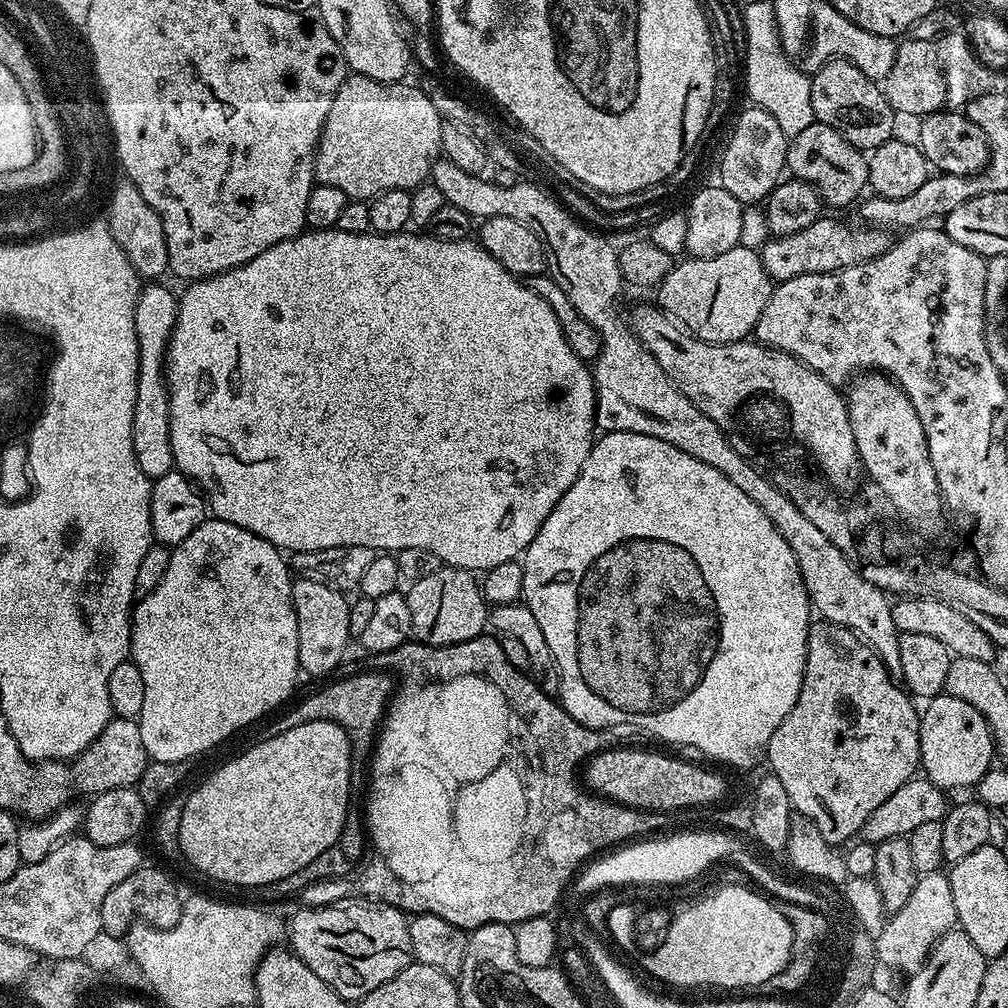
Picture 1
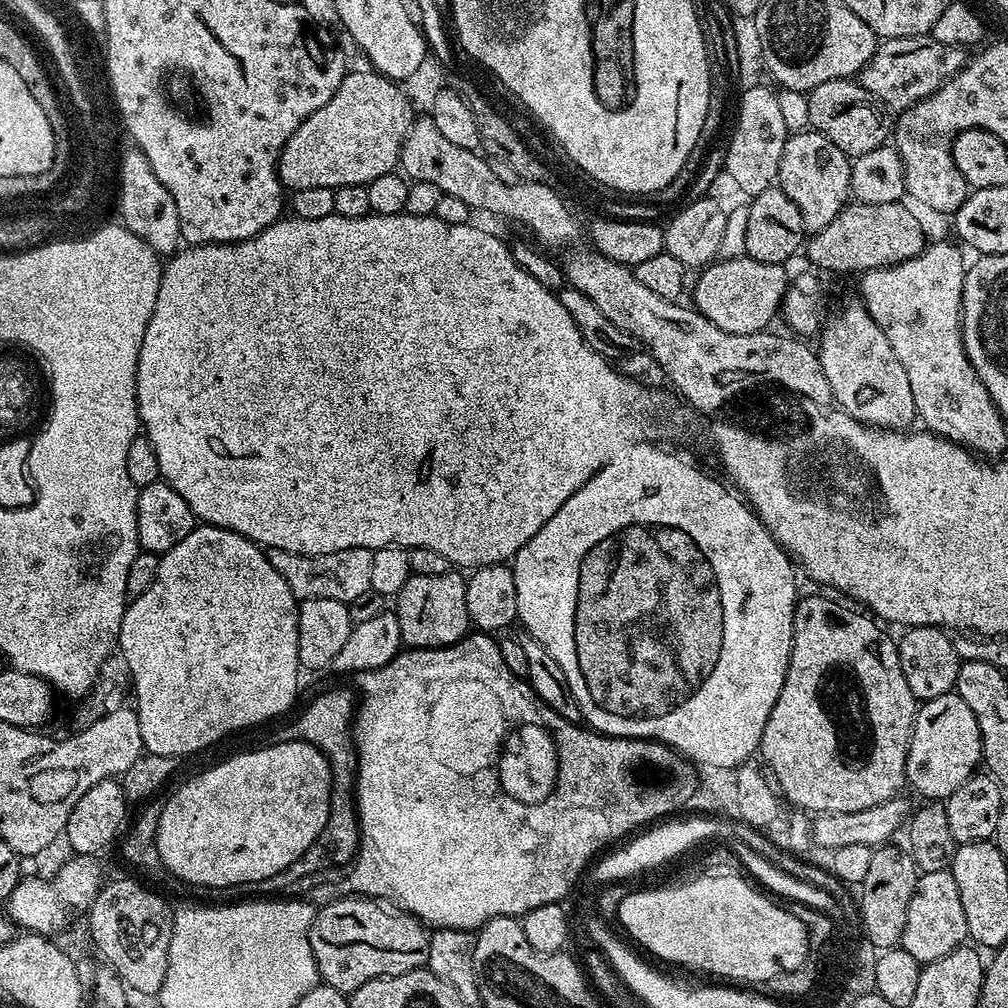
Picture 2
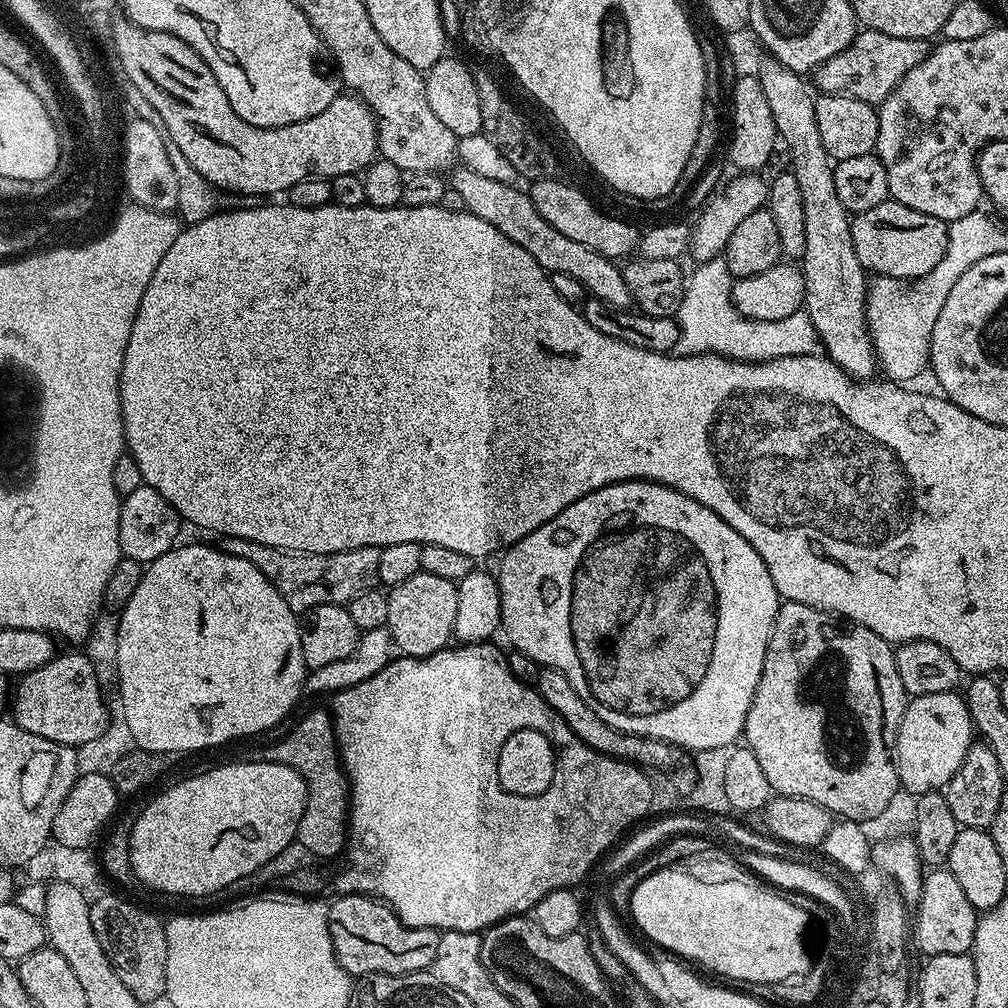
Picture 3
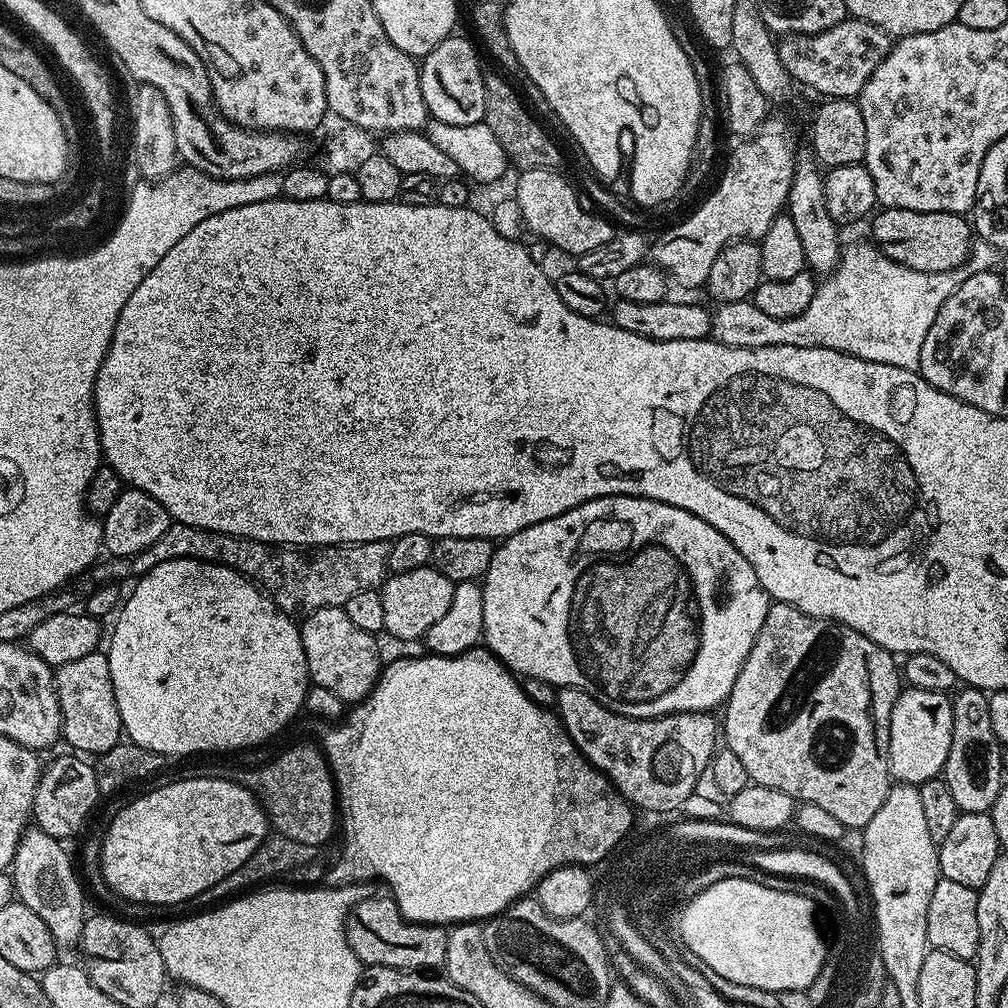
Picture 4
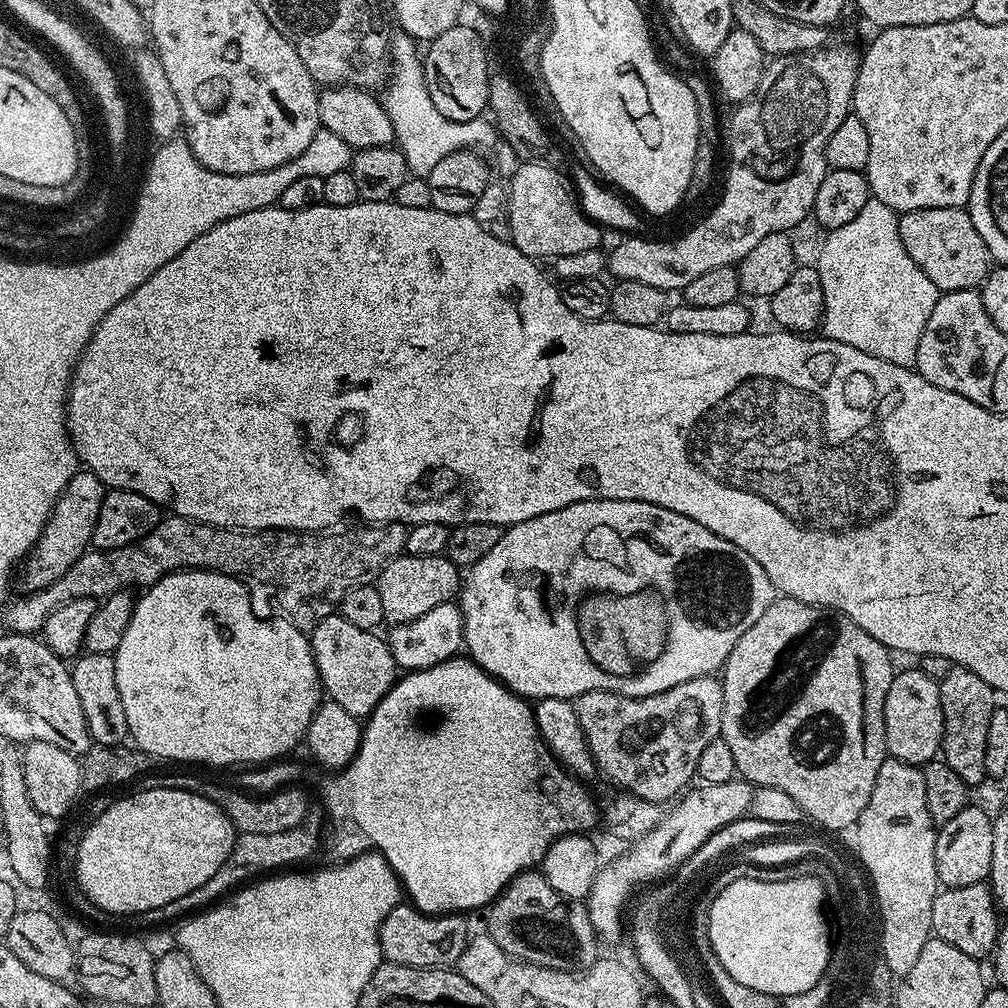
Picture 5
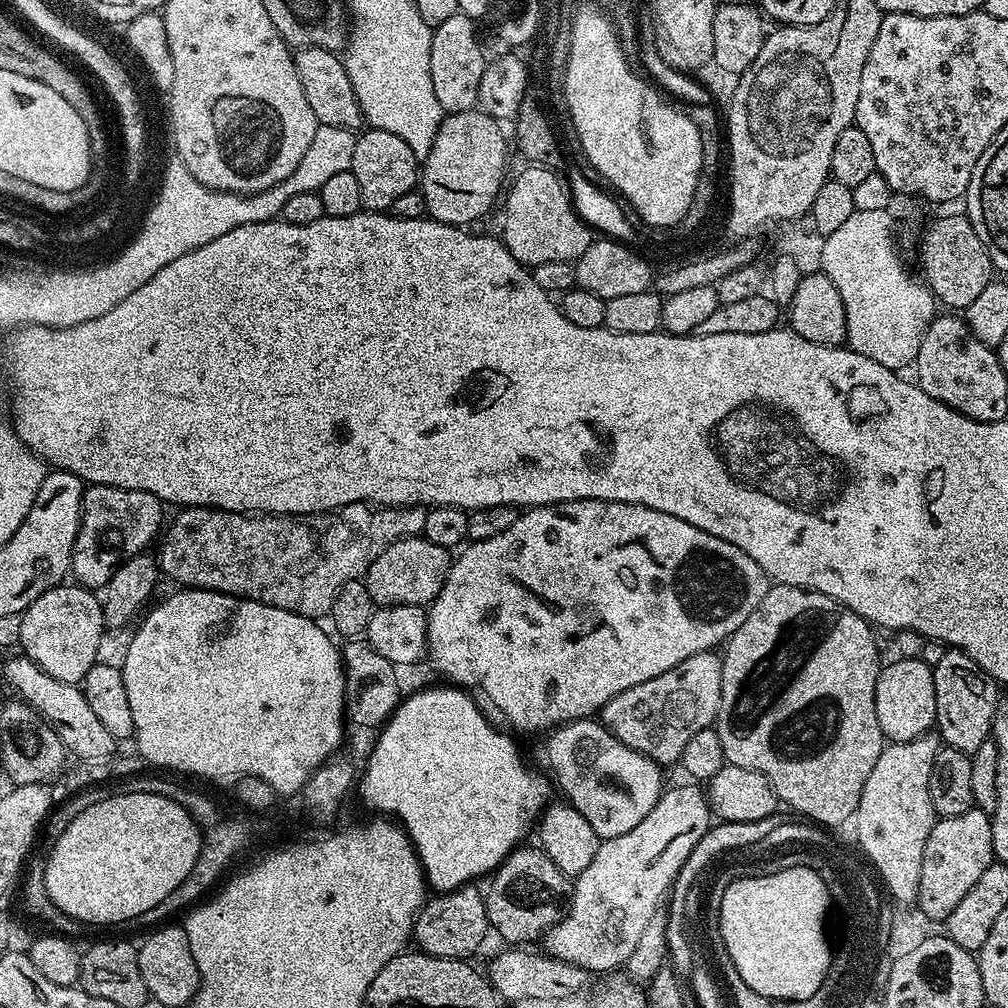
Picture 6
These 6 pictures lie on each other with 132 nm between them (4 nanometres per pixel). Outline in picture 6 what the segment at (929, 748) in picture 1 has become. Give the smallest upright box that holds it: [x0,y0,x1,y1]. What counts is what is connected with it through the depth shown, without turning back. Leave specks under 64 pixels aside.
[874,658,936,744]

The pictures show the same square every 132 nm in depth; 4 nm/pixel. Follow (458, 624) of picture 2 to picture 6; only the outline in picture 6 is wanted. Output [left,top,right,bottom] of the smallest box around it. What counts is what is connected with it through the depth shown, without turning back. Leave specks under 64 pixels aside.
[366,535,453,606]

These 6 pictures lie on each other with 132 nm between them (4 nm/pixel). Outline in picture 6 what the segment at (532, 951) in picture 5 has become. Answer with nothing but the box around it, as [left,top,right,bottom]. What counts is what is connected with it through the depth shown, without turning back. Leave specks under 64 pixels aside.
[483,846,573,946]

